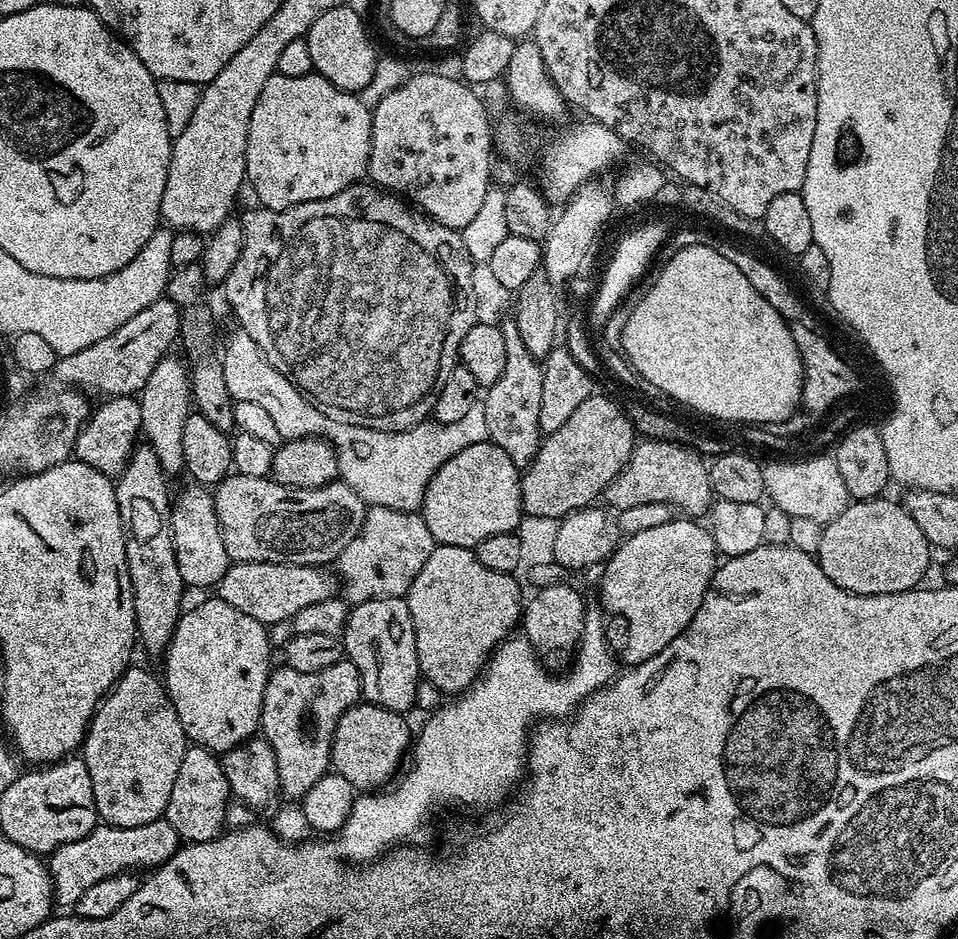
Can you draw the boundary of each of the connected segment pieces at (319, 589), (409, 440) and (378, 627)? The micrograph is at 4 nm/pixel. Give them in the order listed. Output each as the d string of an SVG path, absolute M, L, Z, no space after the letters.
M274 562L229 563L226 574L214 589L215 599L230 602L234 610L250 614L265 626L291 621L292 617L314 602L326 602L338 592L338 580L329 569L315 564L275 564Z
M236 330L236 333L229 338L228 345L223 345L222 359L226 374L226 390L232 395L233 401L255 402L257 406L263 406L270 414L271 420L278 426L281 441L297 440L307 436L319 436L327 440L336 451L338 470L340 471L339 479L356 491L368 506L376 505L388 507L390 510L416 512L423 505L428 483L434 478L438 469L450 458L454 458L454 454L466 450L466 446L481 444L482 441L488 439L486 410L483 403L480 402L477 402L458 422L449 424L421 422L402 432L379 432L373 428L334 422L330 418L326 418L326 414L322 414L322 410L316 407L284 375L278 370L274 370L274 366L270 366L270 362L266 358L266 354L262 354L262 350L258 350L258 342L254 342L254 338L250 338L250 334L246 334L242 330Z
M382 597L362 602L349 611L342 633L344 655L358 670L363 699L386 710L411 713L422 679L418 666L418 650L414 638L414 622L410 618L407 599Z

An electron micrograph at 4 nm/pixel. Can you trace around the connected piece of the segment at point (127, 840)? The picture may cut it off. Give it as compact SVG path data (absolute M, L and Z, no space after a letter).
M166 819L146 822L146 826L115 828L113 824L97 823L86 838L78 842L66 842L66 846L56 848L47 857L46 867L52 879L52 895L61 909L71 909L98 882L123 872L132 872L136 868L155 870L182 847L180 836Z

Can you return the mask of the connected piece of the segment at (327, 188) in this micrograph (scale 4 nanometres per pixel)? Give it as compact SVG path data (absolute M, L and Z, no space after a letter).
M273 74L262 86L262 94L258 94L258 102L254 102L254 114L250 114L250 130L246 138L246 180L256 191L259 203L270 210L286 210L298 206L302 202L314 202L325 200L342 190L346 190L352 184L359 184L367 177L368 163L370 162L370 150L372 149L372 114L360 101L359 95L354 92L343 92L338 86L334 86L325 76L303 76L302 78L286 78L279 74Z

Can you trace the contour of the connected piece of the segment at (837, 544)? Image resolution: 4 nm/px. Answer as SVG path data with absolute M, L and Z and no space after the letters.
M888 499L857 500L849 503L848 508L842 510L842 514L838 514L838 518L824 525L822 542L818 542L814 559L819 562L822 574L826 574L826 578L830 578L834 586L850 594L877 596L878 594L909 592L911 588L917 587L923 581L920 579L927 574L928 567L932 564L934 549L928 543L926 534L922 534L918 522L910 518L903 503L896 501L895 504L894 501Z

